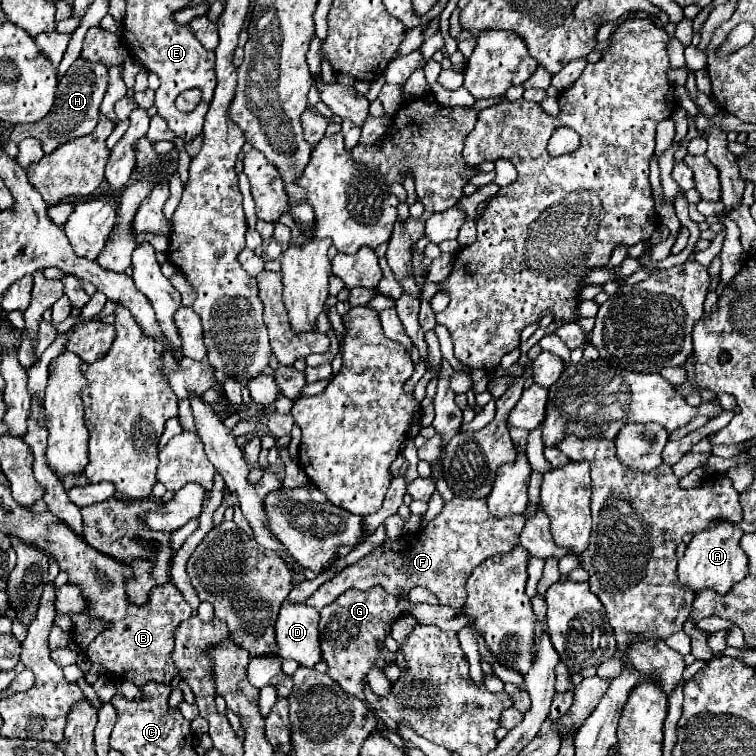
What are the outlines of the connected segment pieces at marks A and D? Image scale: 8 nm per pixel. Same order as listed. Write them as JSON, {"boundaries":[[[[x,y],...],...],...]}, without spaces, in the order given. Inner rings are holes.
{"boundaries":[[[[716,523],[716,527],[696,533],[678,561],[680,585],[692,591],[712,589],[714,593],[726,595],[736,583],[740,583],[748,575],[748,557],[738,545],[740,537],[742,537],[740,527],[732,523]]],[[[284,603],[276,621],[276,645],[282,659],[294,659],[304,667],[322,661],[318,637],[318,611],[304,603]]]]}

